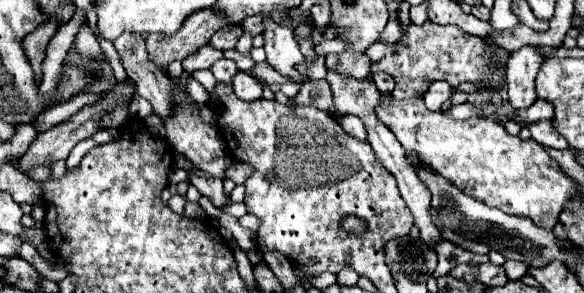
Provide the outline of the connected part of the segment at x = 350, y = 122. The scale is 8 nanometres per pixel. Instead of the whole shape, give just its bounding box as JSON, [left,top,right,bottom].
[340,114,366,140]

